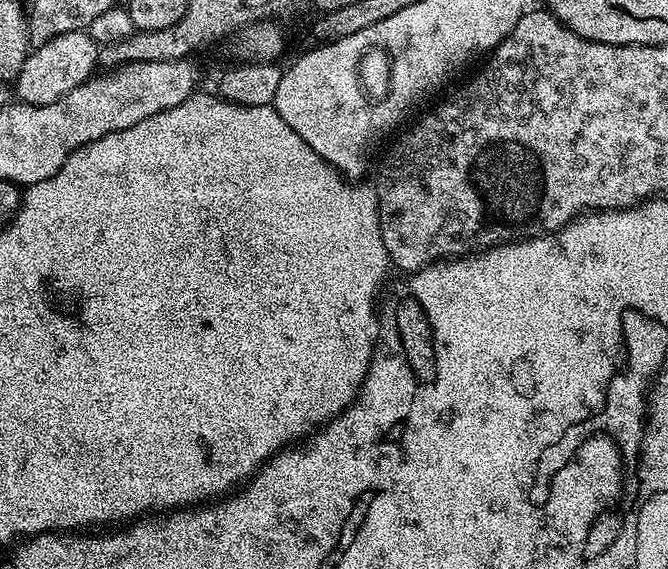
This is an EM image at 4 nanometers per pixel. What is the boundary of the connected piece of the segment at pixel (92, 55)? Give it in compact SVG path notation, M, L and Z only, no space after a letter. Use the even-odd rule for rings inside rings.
M88 30L58 34L58 38L50 38L50 42L35 45L29 51L22 70L16 75L15 95L23 103L38 106L58 102L58 98L70 94L70 90L92 79L100 64L100 50L101 45L97 44Z

